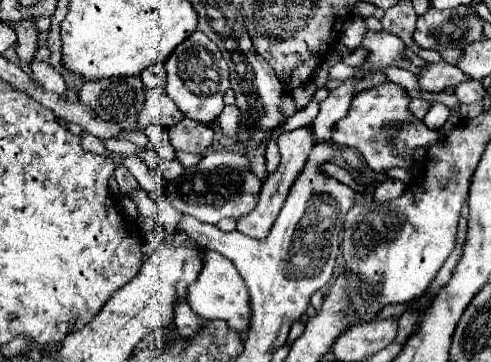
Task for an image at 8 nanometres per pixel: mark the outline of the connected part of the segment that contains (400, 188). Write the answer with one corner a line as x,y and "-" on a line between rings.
387,178
385,182
381,182
381,184
375,188
373,198
375,198
375,202
389,202
389,200
399,198
405,190
407,190
405,182
395,180
395,178

